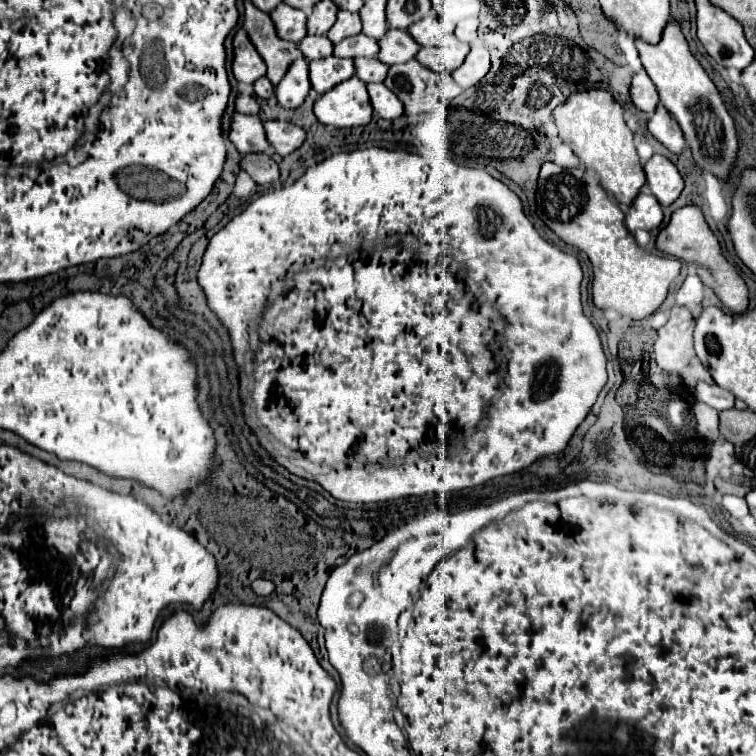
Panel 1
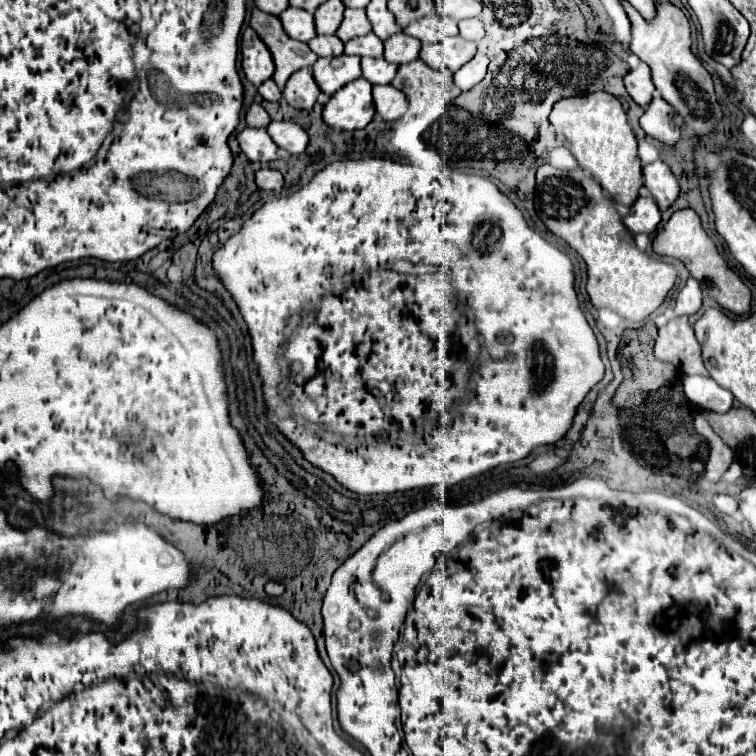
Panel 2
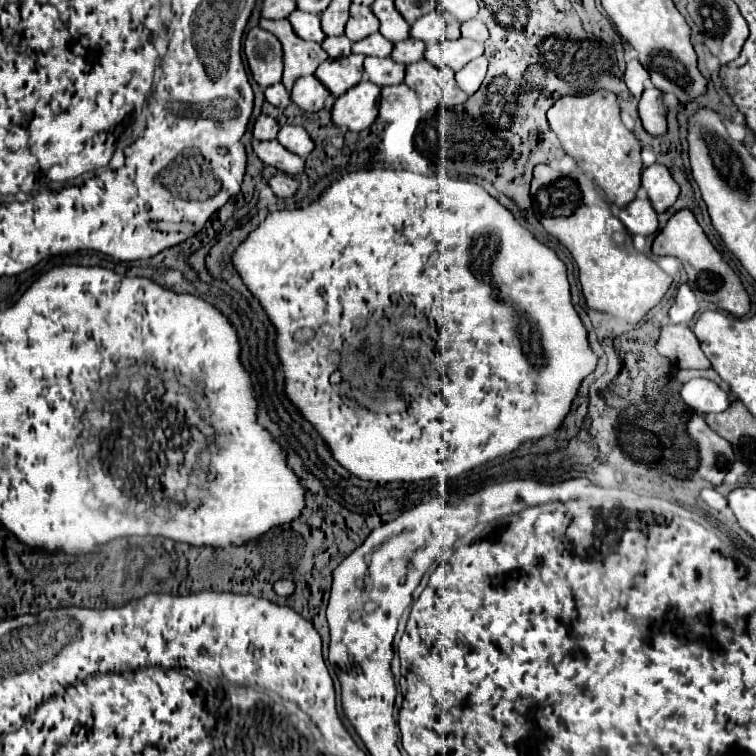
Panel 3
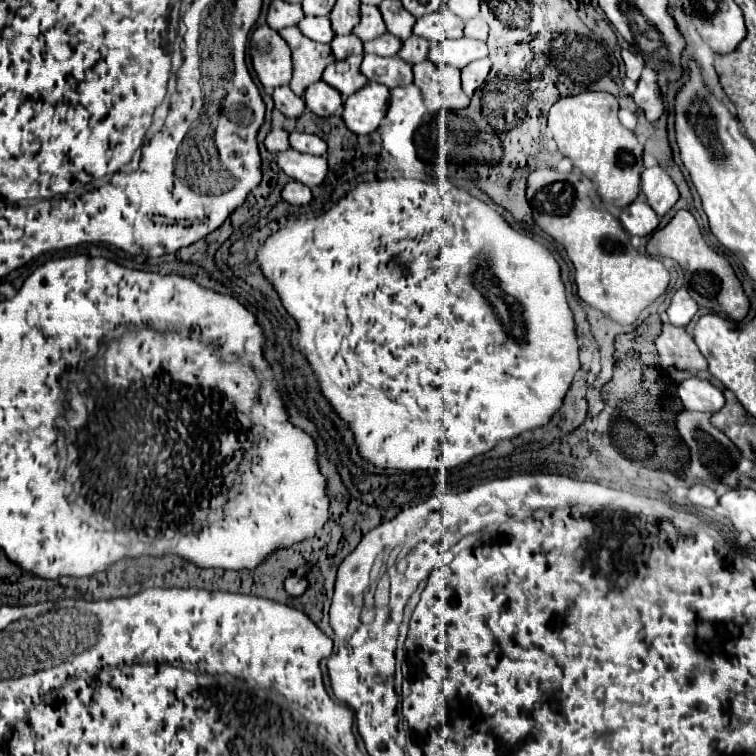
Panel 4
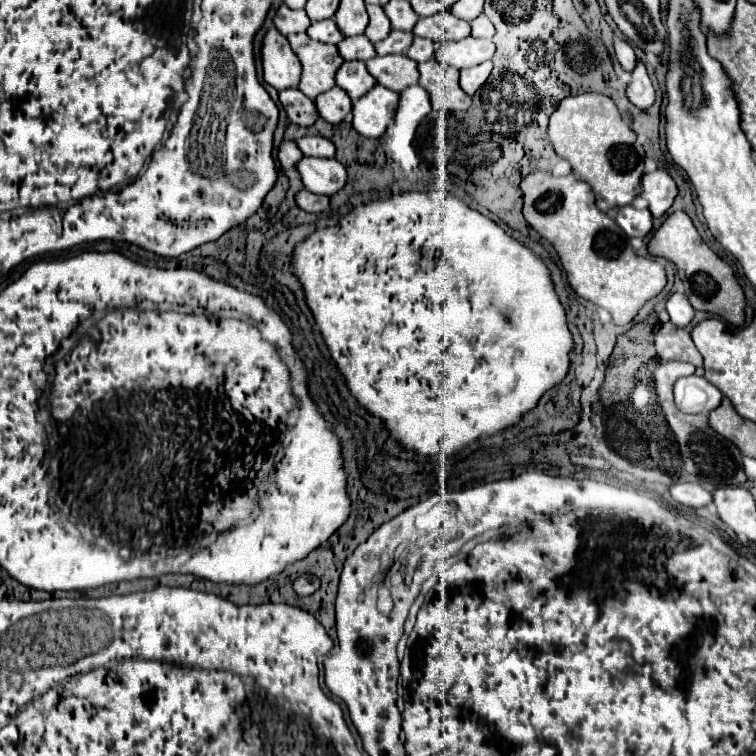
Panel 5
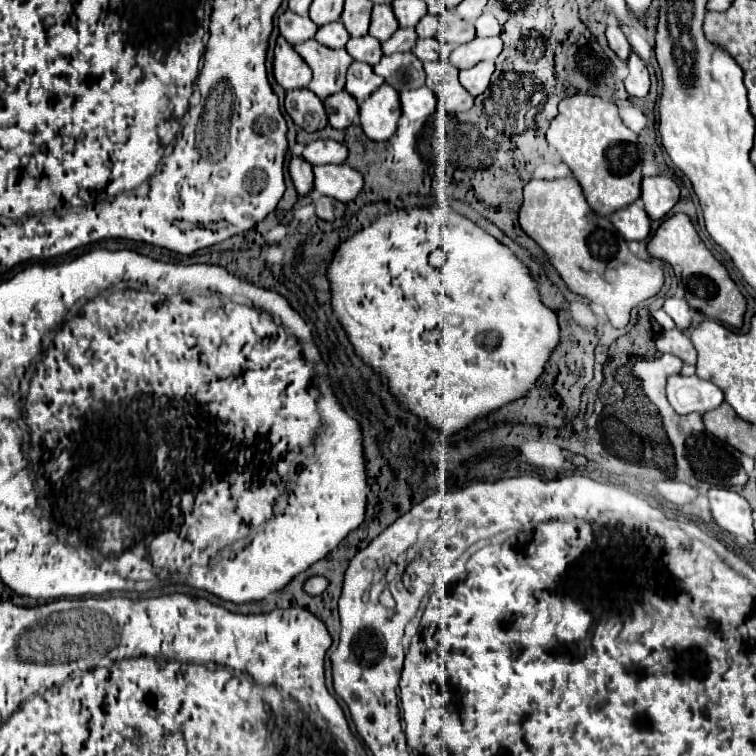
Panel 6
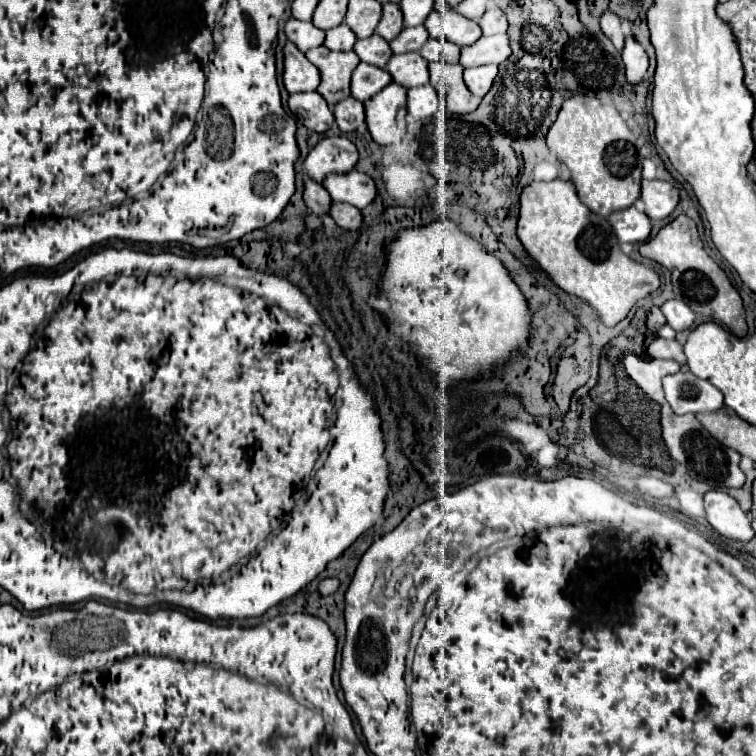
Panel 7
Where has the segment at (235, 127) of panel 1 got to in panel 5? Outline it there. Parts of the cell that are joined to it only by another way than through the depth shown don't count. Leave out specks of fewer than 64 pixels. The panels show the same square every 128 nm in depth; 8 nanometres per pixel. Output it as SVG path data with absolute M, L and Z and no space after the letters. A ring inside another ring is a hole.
M302 156L296 164L306 190L314 194L332 196L346 184L346 168L334 158L308 158Z

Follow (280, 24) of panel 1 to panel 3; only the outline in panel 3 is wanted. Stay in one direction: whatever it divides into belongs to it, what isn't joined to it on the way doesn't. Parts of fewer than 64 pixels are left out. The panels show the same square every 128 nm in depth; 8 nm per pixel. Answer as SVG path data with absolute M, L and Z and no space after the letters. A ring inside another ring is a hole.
M294 10L288 16L288 22L292 24L296 36L300 36L302 40L322 42L326 38L326 34L322 32L322 26L320 26L320 16L316 16L316 14L308 14L308 12L302 12L302 10Z

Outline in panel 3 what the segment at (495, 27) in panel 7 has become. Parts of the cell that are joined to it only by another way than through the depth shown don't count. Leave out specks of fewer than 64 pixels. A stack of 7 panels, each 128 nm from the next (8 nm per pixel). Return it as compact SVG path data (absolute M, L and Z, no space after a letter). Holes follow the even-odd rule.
M472 18L472 20L462 24L462 36L470 38L470 40L476 40L476 42L484 42L488 38L488 30L486 30L482 20Z

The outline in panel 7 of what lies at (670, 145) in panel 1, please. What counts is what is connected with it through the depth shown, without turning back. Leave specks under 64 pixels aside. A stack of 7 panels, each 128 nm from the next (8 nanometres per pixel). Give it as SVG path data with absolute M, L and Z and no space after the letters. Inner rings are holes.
M634 38L626 40L626 46L622 50L622 60L626 64L626 78L628 78L628 82L632 86L638 86L644 80L644 76L646 76L648 56L646 56L644 48Z

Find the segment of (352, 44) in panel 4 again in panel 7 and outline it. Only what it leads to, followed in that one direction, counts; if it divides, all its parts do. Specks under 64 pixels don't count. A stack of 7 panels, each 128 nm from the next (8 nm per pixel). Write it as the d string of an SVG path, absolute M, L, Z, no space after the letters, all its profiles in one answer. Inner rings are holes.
M370 36L370 38L364 38L364 40L358 40L354 44L354 52L360 56L360 60L364 58L372 58L370 62L364 60L366 64L372 64L372 66L378 66L378 68L384 68L384 64L388 62L388 58L392 56L392 50L388 46L388 42L382 38L382 36Z

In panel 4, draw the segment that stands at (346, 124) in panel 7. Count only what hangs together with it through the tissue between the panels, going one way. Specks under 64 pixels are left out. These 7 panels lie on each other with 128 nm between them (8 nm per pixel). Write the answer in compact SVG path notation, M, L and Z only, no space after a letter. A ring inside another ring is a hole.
M314 82L312 86L306 88L304 92L304 102L306 106L316 114L316 116L330 116L330 114L340 114L342 110L342 96L328 86L326 82Z

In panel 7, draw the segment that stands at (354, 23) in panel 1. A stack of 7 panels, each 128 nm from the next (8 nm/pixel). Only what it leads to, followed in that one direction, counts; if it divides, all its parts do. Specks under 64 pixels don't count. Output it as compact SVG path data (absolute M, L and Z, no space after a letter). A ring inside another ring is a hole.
M392 2L384 4L382 6L382 18L380 18L378 26L376 26L376 34L390 42L392 38L396 38L400 34L402 28L404 28L404 24L402 24L400 6L398 4L392 4Z

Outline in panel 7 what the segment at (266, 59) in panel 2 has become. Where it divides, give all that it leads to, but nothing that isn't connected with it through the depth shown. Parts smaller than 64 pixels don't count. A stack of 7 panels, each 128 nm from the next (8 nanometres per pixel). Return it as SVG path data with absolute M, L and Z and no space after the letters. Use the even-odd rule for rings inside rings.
M286 42L284 46L282 82L290 94L316 90L320 84L318 68L292 42Z

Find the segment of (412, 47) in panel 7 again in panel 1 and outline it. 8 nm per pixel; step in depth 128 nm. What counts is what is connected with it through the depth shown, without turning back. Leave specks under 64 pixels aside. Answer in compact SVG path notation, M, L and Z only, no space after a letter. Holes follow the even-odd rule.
M364 34L344 38L342 42L338 42L334 46L334 56L340 56L340 58L358 58L358 56L374 58L376 52L378 52L376 40L372 40L372 38L364 36Z

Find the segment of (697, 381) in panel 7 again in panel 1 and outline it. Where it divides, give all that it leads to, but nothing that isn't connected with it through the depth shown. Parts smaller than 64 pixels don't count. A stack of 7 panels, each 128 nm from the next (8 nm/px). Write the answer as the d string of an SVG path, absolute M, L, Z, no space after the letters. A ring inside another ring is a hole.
M700 382L696 388L696 398L706 402L708 406L716 408L716 410L728 410L734 406L734 394L720 388L720 386L710 386L706 382Z

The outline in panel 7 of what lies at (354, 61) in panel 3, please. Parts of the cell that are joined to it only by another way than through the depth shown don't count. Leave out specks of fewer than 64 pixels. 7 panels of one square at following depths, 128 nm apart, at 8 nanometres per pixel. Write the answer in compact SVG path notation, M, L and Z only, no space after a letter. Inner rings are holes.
M360 62L352 74L352 84L350 84L350 92L356 100L366 102L368 98L372 98L374 94L378 94L382 88L386 88L386 84L392 82L392 78L388 76L388 72L384 72L382 68L376 68L372 64L364 64Z

